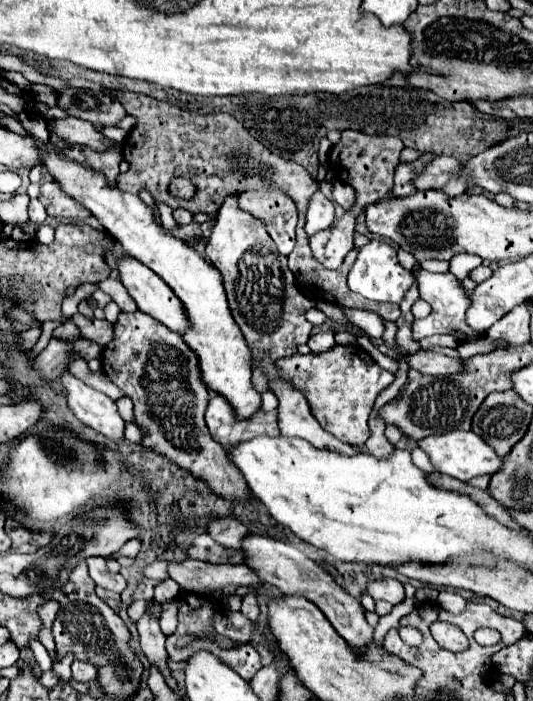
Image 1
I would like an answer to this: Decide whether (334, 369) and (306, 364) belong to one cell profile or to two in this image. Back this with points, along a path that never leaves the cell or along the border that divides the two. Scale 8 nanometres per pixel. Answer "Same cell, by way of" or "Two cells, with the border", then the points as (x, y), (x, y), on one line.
Same cell, by way of (307, 366)

